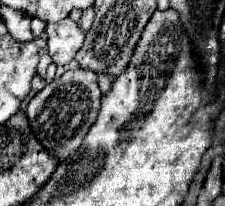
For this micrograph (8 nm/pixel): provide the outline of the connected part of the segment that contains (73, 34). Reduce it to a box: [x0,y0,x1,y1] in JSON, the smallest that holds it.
[45,17,85,67]

